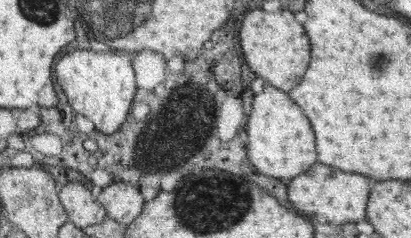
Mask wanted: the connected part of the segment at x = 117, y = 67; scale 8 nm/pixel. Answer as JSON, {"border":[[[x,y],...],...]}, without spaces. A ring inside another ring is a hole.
{"border":[[[99,38],[90,39],[89,49],[74,49],[66,53],[56,63],[56,82],[70,102],[70,106],[78,114],[86,114],[104,134],[114,134],[129,118],[129,113],[136,104],[137,91],[136,75],[132,67],[131,53],[123,51],[110,51]]]}

